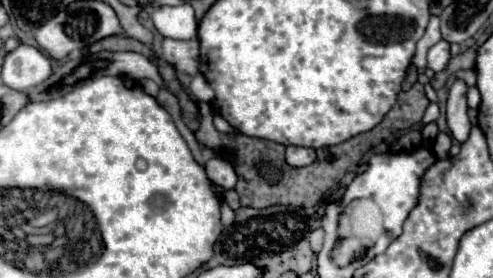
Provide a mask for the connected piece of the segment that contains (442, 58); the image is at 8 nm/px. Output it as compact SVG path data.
M440 40L428 52L428 68L432 68L434 72L442 72L448 66L448 62L450 62L450 44L446 40Z

